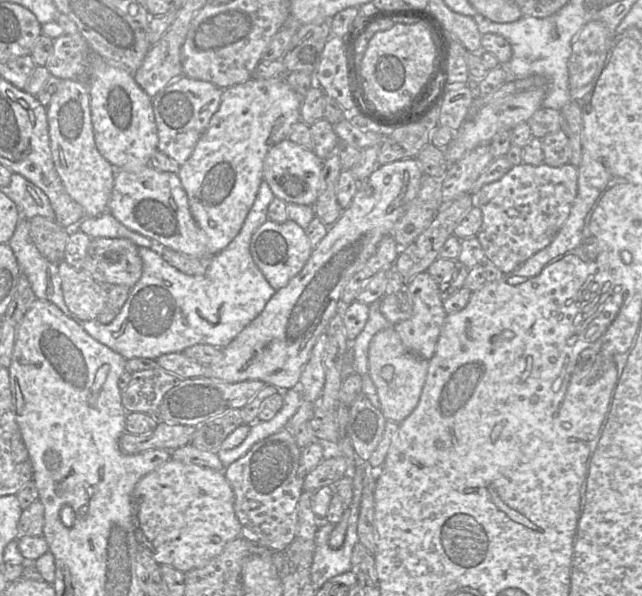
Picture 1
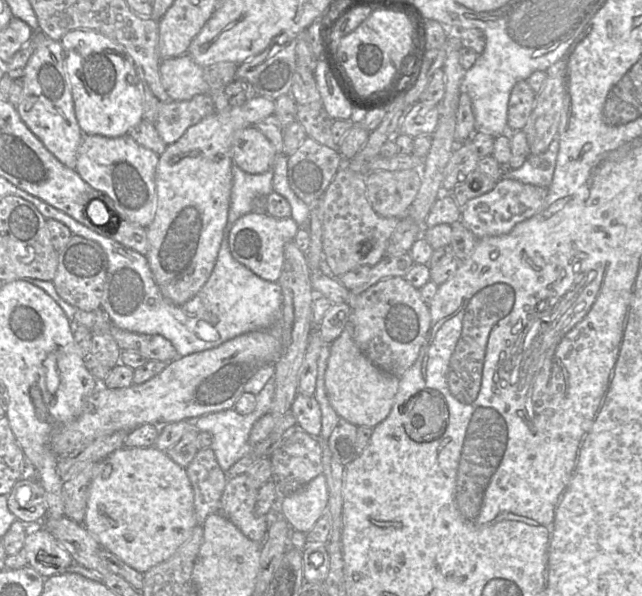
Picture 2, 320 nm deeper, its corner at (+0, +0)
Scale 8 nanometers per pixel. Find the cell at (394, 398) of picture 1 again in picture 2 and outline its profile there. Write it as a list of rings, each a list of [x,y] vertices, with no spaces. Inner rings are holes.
[[[348,323],[341,335],[330,344],[325,371],[328,400],[339,417],[358,426],[375,428],[391,411],[398,390],[399,378],[374,365],[359,349],[353,337],[353,325]]]

